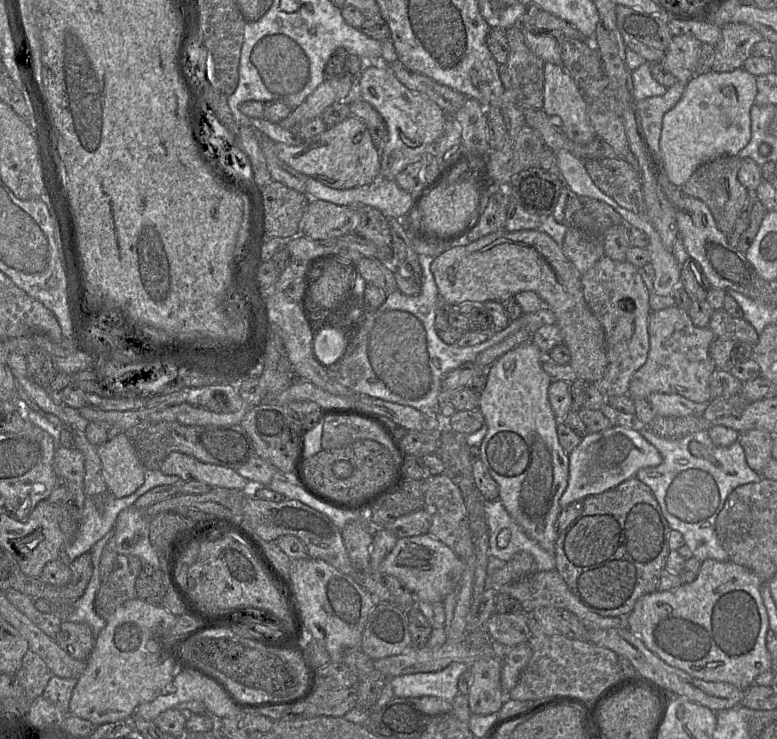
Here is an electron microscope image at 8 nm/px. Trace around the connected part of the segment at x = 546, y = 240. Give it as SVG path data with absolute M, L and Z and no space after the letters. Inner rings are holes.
M540 229L499 230L476 241L451 245L435 257L431 272L439 296L451 306L501 301L519 292L535 292L556 317L555 324L570 351L569 364L578 379L594 383L606 374L608 359L604 329L585 301L581 275L561 247Z

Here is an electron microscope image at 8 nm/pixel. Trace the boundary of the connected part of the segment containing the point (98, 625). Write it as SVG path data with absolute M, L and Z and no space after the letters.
M114 527L101 540L96 542L89 551L93 566L91 579L84 594L75 602L72 613L68 616L67 620L64 620L87 624L92 629L95 637L106 625L106 621L95 612L94 600L101 585L100 560L102 552L113 536Z

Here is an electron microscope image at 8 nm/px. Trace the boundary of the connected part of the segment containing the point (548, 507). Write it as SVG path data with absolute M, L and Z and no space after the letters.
M526 342L514 349L508 351L501 357L499 357L489 368L487 374L486 387L480 395L480 411L485 418L485 424L487 425L487 433L480 445L481 460L487 467L490 475L499 485L499 499L502 501L505 509L509 515L515 520L515 522L521 526L525 533L534 541L536 541L545 551L555 555L556 541L559 537L557 530L557 519L562 510L560 506L560 499L565 492L568 479L569 479L569 458L568 454L564 451L558 440L557 425L558 419L556 418L551 404L548 398L548 389L551 385L551 381L547 373L543 370L542 364L546 359L546 356L539 350L539 348L532 342Z

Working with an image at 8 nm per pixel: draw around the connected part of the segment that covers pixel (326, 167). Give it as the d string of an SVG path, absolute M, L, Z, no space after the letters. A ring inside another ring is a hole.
M349 116L342 122L327 127L320 135L299 145L276 143L278 157L296 171L333 189L350 189L379 180L381 159L367 126Z

